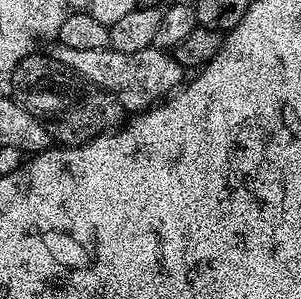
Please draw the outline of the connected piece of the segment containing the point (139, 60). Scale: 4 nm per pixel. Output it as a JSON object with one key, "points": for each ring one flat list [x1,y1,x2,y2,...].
{"points":[[58,44,52,52,67,72,73,72,89,84,103,88,111,96,116,97,127,113,137,114,153,108,178,91,184,83,184,70,179,66,169,51,153,46,144,50,136,50,132,54,117,52,115,48,100,50,72,50,72,46]]}

